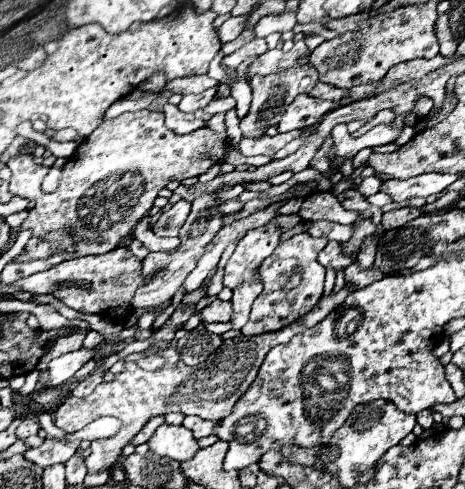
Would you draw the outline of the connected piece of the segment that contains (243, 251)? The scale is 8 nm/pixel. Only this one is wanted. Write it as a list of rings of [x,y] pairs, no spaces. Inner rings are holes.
[[[266,226],[250,230],[236,246],[232,258],[226,264],[224,286],[236,288],[242,282],[254,278],[260,264],[274,252],[280,242],[280,232],[268,232]]]

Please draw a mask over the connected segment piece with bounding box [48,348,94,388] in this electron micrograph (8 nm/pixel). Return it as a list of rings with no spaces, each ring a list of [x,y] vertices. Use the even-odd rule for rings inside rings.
[[[80,348],[76,352],[64,354],[60,358],[54,358],[50,362],[50,370],[48,370],[48,378],[50,378],[50,386],[62,386],[66,384],[88,360],[94,358],[94,350],[88,348]]]

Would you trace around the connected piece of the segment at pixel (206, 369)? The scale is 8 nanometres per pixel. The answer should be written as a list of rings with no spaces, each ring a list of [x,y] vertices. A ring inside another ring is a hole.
[[[346,284],[340,292],[332,292],[328,296],[322,296],[322,300],[318,300],[318,304],[306,316],[302,316],[302,320],[294,320],[294,324],[288,324],[286,328],[282,328],[278,332],[266,332],[266,334],[258,334],[258,336],[250,336],[250,338],[236,336],[232,340],[224,340],[222,346],[218,348],[218,352],[212,352],[212,356],[206,358],[206,362],[202,362],[198,366],[186,366],[180,360],[176,348],[164,348],[158,352],[160,356],[166,358],[166,364],[164,364],[164,368],[160,368],[156,372],[148,372],[148,370],[138,368],[134,362],[126,362],[126,370],[122,374],[118,374],[114,382],[110,382],[110,384],[102,382],[86,398],[68,396],[66,400],[62,400],[60,406],[54,410],[54,422],[62,430],[66,430],[66,428],[80,430],[100,416],[116,416],[122,420],[122,428],[114,437],[91,442],[90,456],[86,458],[88,472],[112,469],[114,466],[111,465],[117,463],[124,446],[136,436],[152,416],[168,414],[168,412],[182,412],[182,414],[196,414],[204,420],[220,422],[222,418],[226,418],[232,412],[234,402],[238,402],[238,398],[254,382],[264,356],[274,346],[288,342],[294,334],[300,334],[302,330],[316,326],[336,306],[340,306],[350,292],[352,292],[352,284]]]

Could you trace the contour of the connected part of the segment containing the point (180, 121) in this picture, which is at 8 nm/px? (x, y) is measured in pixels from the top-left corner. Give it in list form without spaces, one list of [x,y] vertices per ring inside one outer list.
[[[164,104],[162,112],[166,116],[166,126],[170,130],[174,130],[176,134],[190,134],[196,128],[202,128],[204,126],[204,120],[198,120],[194,114],[180,112],[174,104]]]

